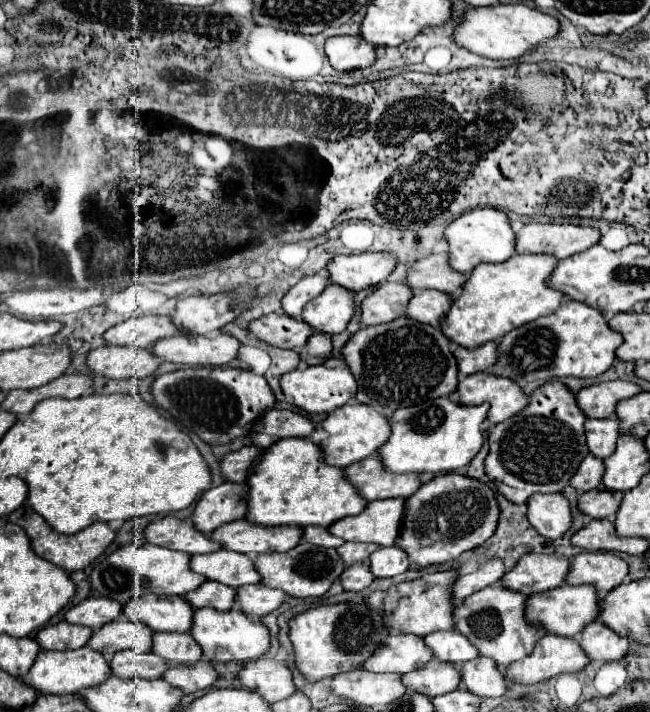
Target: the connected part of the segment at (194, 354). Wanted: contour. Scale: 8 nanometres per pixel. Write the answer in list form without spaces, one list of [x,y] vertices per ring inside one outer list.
[[[180,332],[152,344],[150,352],[166,362],[186,366],[224,366],[236,358],[240,342],[230,334],[214,338]]]

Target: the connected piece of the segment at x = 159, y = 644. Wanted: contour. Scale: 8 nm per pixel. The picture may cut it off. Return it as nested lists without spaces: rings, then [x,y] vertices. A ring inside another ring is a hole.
[[[156,632],[152,634],[152,652],[166,662],[174,664],[194,664],[200,660],[202,650],[194,646],[194,638],[188,634],[172,634],[172,632]]]

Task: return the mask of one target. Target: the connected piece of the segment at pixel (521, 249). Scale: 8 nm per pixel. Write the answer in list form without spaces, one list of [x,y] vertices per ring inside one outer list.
[[[526,224],[516,234],[518,254],[552,254],[562,260],[578,254],[600,240],[596,228],[580,228],[570,224]]]

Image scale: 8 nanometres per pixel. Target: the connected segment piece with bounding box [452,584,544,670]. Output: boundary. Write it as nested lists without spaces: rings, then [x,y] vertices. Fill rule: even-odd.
[[[500,584],[478,590],[454,608],[454,628],[468,638],[468,642],[478,650],[480,656],[492,658],[498,670],[504,670],[512,662],[528,656],[534,648],[534,642],[538,642],[538,638],[544,636],[542,630],[538,630],[538,626],[530,626],[524,620],[526,598],[528,596],[514,594],[512,590],[506,590]]]

